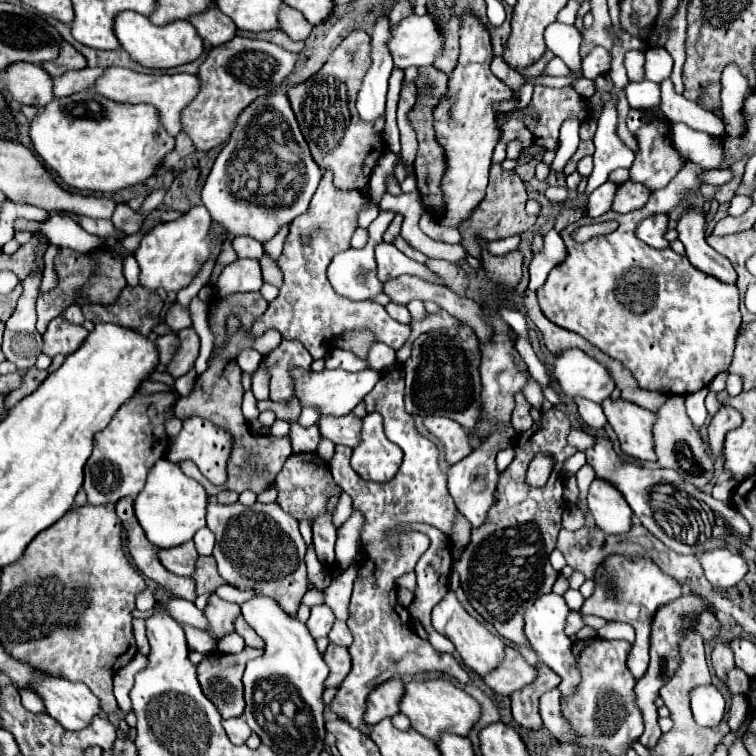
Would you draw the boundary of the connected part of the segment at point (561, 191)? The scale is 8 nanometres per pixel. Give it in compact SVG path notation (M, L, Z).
M561 186L549 187L545 192L547 199L553 202L564 202L567 200L567 195L567 188Z

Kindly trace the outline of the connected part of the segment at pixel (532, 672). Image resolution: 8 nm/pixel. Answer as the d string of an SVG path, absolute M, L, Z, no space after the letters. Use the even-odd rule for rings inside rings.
M506 647L504 665L488 673L488 677L484 677L484 683L498 695L512 695L514 691L520 691L526 685L534 683L536 677L538 677L536 667L526 663L526 659L516 649Z

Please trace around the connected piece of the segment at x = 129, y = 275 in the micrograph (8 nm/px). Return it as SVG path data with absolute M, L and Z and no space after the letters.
M124 259L123 261L123 274L128 281L128 285L138 285L138 277L140 277L140 267L136 263L136 259Z

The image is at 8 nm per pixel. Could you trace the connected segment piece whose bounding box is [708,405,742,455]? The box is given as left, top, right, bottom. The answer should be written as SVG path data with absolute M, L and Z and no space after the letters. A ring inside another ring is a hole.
M722 405L718 409L718 413L712 417L710 427L708 427L708 445L712 455L720 455L722 447L724 447L724 437L728 431L736 429L742 425L742 413L736 411L730 405Z

